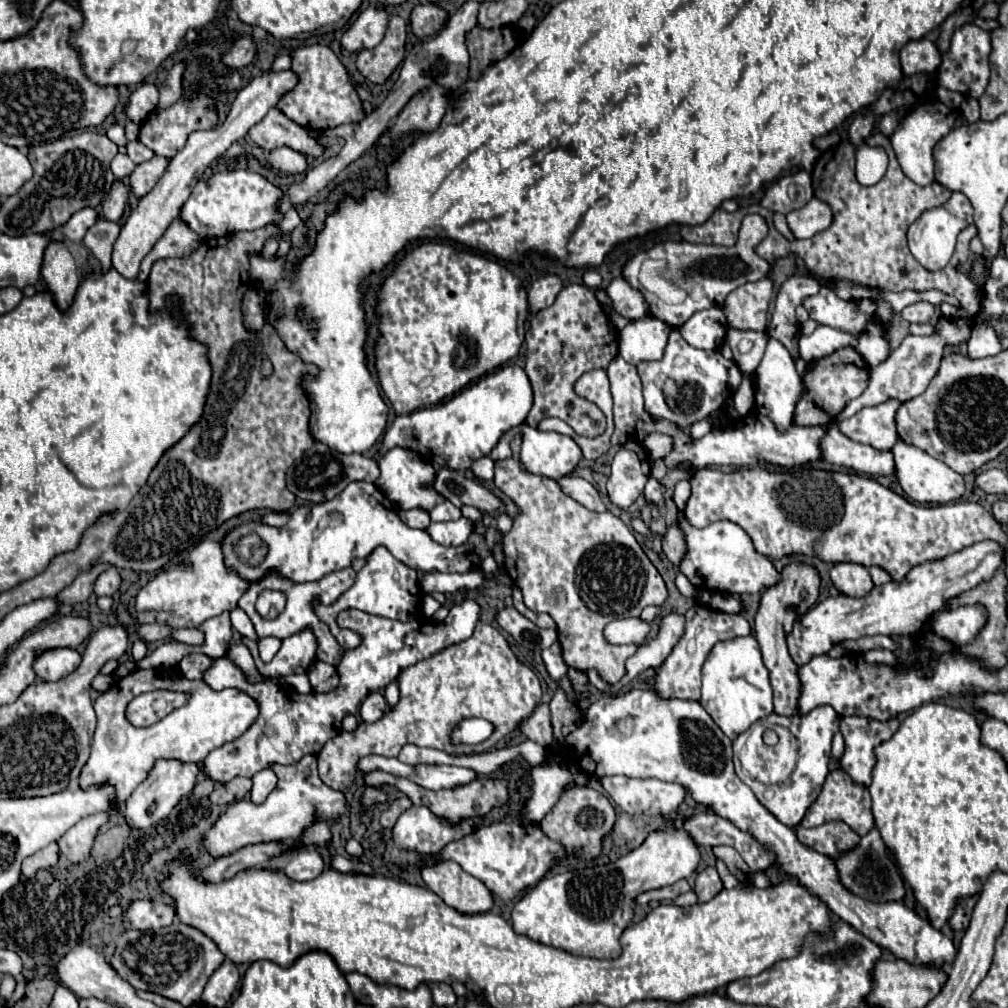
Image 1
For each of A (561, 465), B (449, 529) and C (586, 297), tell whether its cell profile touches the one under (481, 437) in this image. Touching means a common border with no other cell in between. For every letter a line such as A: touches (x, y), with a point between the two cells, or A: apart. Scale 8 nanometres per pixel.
A: touches (503, 435)
B: apart
C: touches (532, 392)

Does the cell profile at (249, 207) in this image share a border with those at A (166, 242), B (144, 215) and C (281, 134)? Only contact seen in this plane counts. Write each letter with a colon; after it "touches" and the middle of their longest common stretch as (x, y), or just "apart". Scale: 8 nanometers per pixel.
A: touches (190, 228)
B: touches (189, 196)
C: apart

